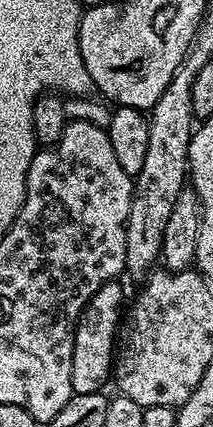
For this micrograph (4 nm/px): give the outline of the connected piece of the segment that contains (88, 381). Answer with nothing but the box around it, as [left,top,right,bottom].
[72,281,122,395]

